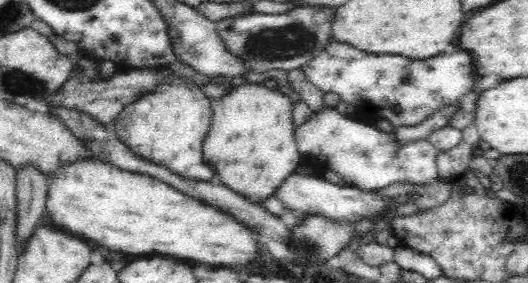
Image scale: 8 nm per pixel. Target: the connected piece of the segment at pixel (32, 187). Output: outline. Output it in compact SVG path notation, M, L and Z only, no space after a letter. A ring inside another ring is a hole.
M26 165L16 171L17 176L17 246L20 253L26 244L26 238L32 236L34 228L42 221L40 216L46 215L48 180L44 173L32 165Z

